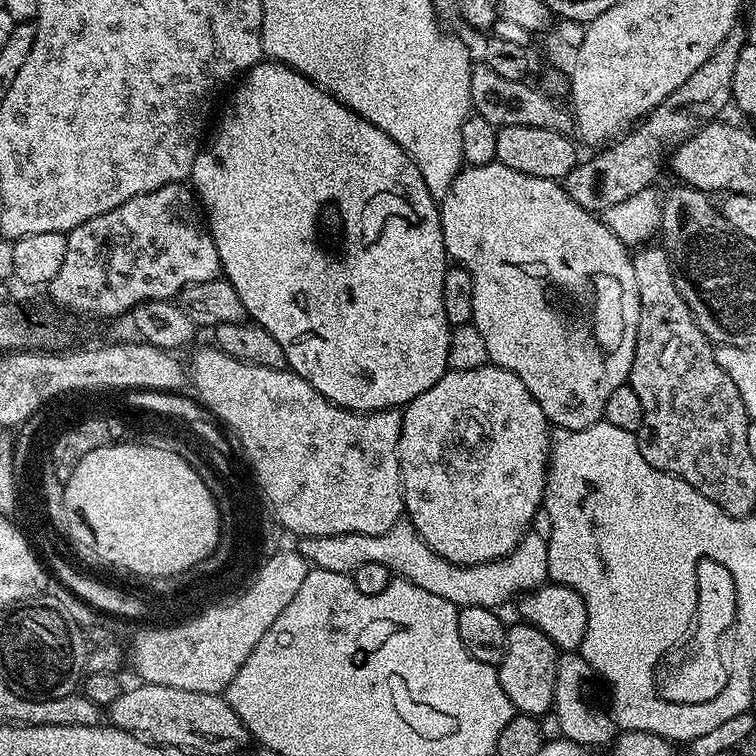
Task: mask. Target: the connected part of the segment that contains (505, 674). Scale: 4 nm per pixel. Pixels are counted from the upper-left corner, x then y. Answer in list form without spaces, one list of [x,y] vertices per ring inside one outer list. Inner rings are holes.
[[[516,622],[507,629],[504,657],[499,662],[498,671],[502,690],[506,690],[506,698],[510,698],[517,713],[539,718],[552,711],[557,659],[556,643],[533,624]]]

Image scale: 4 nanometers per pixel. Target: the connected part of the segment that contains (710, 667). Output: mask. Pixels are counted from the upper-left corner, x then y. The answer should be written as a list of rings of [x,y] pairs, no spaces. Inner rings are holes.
[[[703,559],[696,567],[696,619],[687,636],[675,644],[656,663],[654,687],[663,700],[680,704],[710,702],[726,686],[730,673],[725,653],[720,653],[720,639],[729,635],[736,620],[734,578],[722,562]]]

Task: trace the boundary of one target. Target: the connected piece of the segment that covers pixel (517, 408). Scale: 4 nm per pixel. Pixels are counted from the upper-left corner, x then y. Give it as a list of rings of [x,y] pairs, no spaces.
[[[491,362],[482,365],[478,370],[449,370],[430,390],[418,394],[408,404],[403,405],[402,430],[398,442],[398,454],[400,455],[400,487],[404,489],[404,512],[406,519],[418,530],[418,534],[434,550],[434,554],[442,554],[455,564],[485,564],[491,560],[500,560],[509,556],[518,546],[518,542],[533,527],[532,519],[536,512],[541,511],[544,503],[544,483],[548,480],[548,454],[552,451],[552,438],[550,435],[550,422],[538,406],[534,394],[526,390],[522,378],[510,370],[500,368]]]

